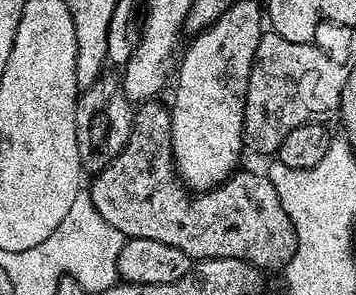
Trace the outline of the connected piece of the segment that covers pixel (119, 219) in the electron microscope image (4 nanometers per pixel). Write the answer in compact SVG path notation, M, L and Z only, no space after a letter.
M154 98L136 105L127 146L123 146L121 153L92 177L93 185L88 185L87 191L95 210L126 238L151 238L151 242L167 242L167 246L176 246L178 250L183 250L183 254L190 256L194 262L235 258L246 260L248 264L254 264L266 273L273 272L276 268L277 271L284 269L297 249L297 234L268 175L261 173L260 176L257 172L237 170L217 188L208 188L206 192L194 194L185 187L173 166L173 147L169 141L171 112L159 101L160 99Z

